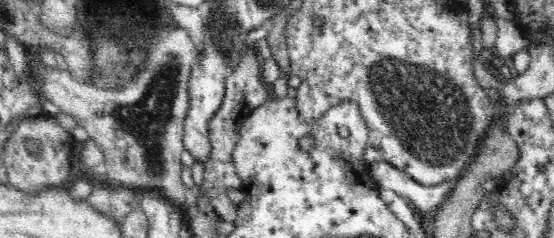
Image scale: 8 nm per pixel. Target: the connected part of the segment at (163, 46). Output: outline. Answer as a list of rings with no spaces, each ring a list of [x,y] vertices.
[[[171,24],[169,32],[149,48],[147,55],[146,64],[142,65],[129,82],[113,88],[99,88],[93,84],[80,83],[73,78],[69,70],[51,68],[43,64],[38,51],[32,49],[28,50],[28,76],[43,97],[58,106],[63,113],[73,116],[79,128],[87,131],[90,140],[97,143],[105,157],[104,166],[107,172],[104,180],[135,192],[155,191],[161,197],[169,199],[183,213],[188,210],[185,199],[188,188],[181,179],[181,158],[185,150],[184,120],[190,107],[188,82],[196,59],[196,50],[189,33],[180,25]]]

